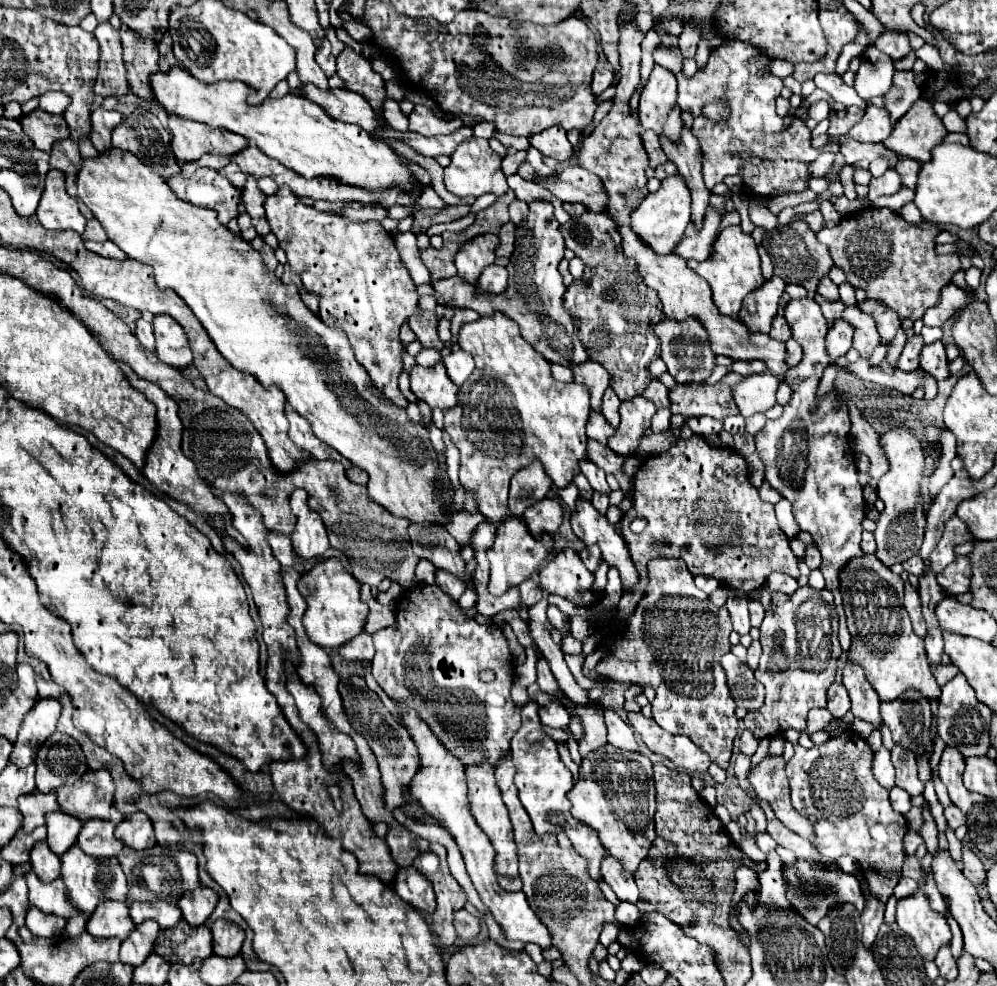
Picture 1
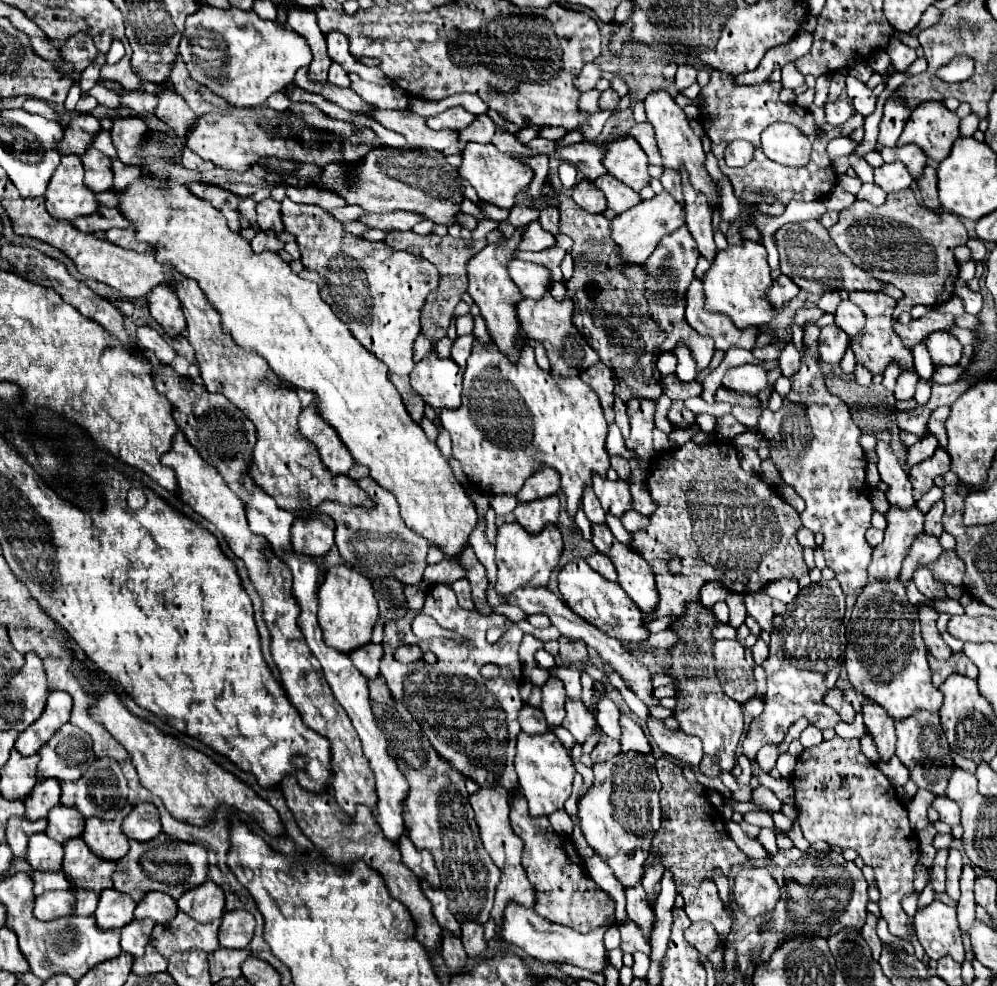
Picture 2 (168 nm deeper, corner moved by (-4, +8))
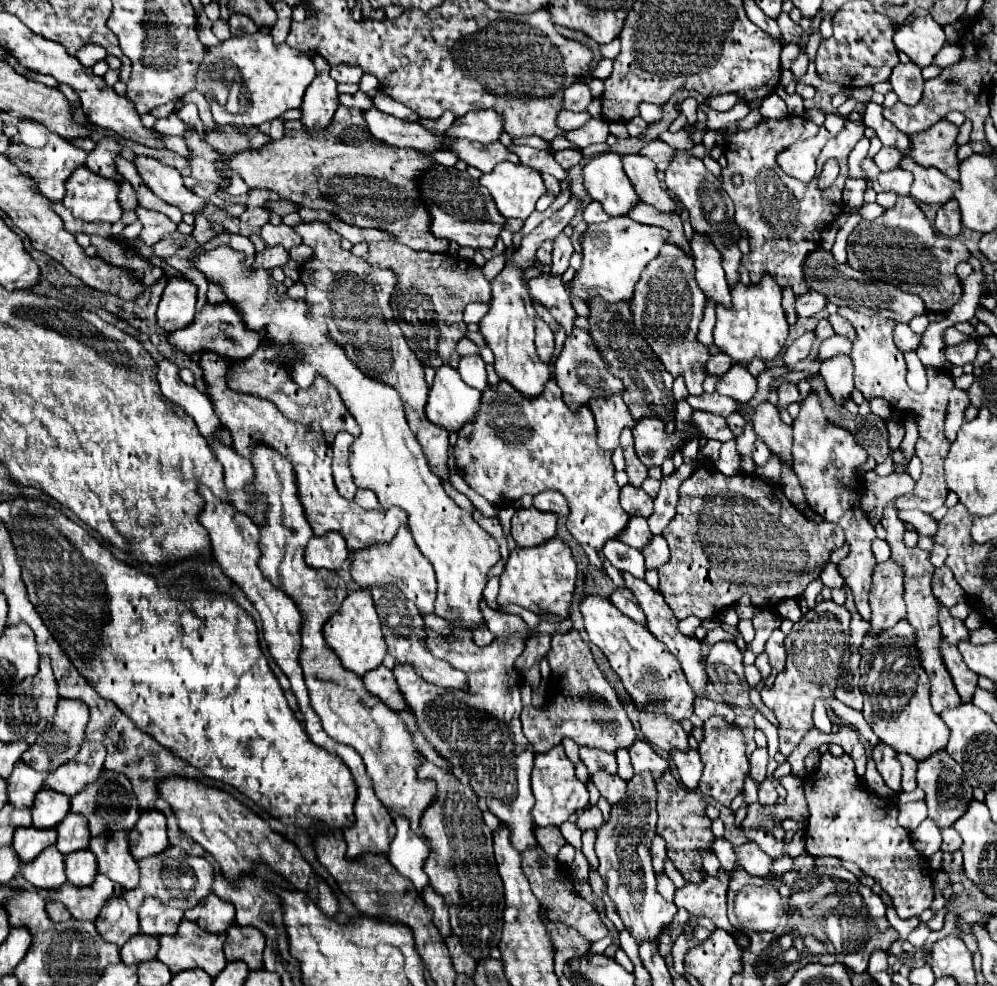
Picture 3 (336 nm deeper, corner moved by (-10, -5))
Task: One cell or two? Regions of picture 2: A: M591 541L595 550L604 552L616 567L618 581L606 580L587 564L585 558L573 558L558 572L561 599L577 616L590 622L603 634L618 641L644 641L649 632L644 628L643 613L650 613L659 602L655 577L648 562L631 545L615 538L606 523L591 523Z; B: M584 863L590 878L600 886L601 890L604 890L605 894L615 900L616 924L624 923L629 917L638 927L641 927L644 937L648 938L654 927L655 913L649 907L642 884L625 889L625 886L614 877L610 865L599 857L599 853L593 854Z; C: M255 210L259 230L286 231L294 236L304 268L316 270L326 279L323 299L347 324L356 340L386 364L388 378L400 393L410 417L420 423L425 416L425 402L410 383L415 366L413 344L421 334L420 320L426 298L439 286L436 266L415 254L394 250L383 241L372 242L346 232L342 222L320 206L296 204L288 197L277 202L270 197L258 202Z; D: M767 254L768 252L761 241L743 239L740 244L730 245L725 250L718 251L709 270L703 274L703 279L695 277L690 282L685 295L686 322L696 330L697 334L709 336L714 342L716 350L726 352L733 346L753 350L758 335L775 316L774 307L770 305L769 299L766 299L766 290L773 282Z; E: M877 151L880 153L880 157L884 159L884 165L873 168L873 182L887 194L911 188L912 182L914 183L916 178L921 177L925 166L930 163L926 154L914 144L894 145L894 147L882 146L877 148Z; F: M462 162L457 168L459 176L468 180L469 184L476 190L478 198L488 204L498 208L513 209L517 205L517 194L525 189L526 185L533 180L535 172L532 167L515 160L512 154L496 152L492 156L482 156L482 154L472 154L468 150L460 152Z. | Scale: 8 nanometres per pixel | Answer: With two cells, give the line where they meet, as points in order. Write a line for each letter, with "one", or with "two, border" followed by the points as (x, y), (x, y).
A: two, border (618, 581), (617, 583), (624, 590), (624, 593), (643, 612)
B: two, border (624, 888), (625, 912), (627, 916)
C: two, border (281, 202), (280, 218), (284, 230)
D: two, border (702, 279), (706, 308), (712, 312), (723, 313), (739, 328), (749, 325), (762, 328)
E: two, border (884, 163), (898, 160), (915, 178)
F: one

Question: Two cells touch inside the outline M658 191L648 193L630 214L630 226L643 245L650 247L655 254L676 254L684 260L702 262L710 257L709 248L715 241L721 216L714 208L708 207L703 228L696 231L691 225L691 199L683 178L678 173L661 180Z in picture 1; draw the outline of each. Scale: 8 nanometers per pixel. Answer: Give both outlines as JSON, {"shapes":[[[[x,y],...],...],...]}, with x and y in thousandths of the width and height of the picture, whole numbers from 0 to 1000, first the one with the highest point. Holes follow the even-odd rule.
{"shapes":[[[[680,175],[663,183],[660,194],[650,196],[632,217],[632,229],[645,248],[652,251],[657,258],[673,258],[678,246],[682,245],[687,232],[693,228],[693,202],[685,181]]],[[[710,210],[705,231],[698,234],[696,228],[690,228],[682,245],[674,254],[675,258],[686,264],[704,266],[712,261],[711,252],[717,244],[718,234],[720,234],[723,219],[716,211]]]]}

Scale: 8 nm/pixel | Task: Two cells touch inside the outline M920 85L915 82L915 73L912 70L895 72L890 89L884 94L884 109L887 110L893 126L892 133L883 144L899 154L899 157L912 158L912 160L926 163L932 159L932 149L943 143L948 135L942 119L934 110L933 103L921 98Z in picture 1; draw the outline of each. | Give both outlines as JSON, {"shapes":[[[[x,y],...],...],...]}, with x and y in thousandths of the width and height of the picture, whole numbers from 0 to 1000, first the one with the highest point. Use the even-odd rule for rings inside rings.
{"shapes":[[[[915,71],[898,73],[893,90],[887,95],[887,111],[897,129],[911,115],[915,106],[924,99],[923,86],[918,83]]],[[[922,99],[901,122],[886,146],[900,154],[902,159],[929,165],[935,161],[935,151],[946,145],[951,135],[945,121],[938,116],[936,104]]]]}

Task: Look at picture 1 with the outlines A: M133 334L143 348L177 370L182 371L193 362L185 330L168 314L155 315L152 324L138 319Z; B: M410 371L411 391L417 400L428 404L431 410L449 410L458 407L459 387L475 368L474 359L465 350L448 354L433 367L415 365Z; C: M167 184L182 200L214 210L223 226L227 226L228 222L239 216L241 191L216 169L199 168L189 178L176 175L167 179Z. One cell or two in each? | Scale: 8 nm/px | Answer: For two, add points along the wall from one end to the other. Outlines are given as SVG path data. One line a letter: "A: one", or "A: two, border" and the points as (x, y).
A: two, border (152, 324), (154, 338), (155, 352)
B: two, border (443, 361), (442, 364), (449, 379), (458, 387)
C: one

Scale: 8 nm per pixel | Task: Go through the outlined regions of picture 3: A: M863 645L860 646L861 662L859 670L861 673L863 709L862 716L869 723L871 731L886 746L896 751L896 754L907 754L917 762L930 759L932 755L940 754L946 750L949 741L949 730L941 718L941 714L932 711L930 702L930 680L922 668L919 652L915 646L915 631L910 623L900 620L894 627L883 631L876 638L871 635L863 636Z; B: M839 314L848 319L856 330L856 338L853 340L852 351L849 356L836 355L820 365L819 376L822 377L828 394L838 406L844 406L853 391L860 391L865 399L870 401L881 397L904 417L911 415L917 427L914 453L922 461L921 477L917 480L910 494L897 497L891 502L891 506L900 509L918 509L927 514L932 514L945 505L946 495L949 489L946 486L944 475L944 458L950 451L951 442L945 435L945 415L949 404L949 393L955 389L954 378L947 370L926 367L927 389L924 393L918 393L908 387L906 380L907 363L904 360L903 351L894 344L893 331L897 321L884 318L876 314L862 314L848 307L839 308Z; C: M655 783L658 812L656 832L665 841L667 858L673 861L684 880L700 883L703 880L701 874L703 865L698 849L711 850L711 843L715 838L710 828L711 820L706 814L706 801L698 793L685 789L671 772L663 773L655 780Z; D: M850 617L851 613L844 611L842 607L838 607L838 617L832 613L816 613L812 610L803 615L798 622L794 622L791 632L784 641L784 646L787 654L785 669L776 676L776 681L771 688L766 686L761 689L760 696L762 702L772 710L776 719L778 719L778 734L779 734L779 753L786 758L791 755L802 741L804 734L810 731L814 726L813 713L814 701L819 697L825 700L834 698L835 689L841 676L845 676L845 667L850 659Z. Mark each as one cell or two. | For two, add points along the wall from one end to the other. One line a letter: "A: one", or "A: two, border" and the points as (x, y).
A: one
B: two, border (849, 355), (852, 372), (855, 389)
C: one
D: one

